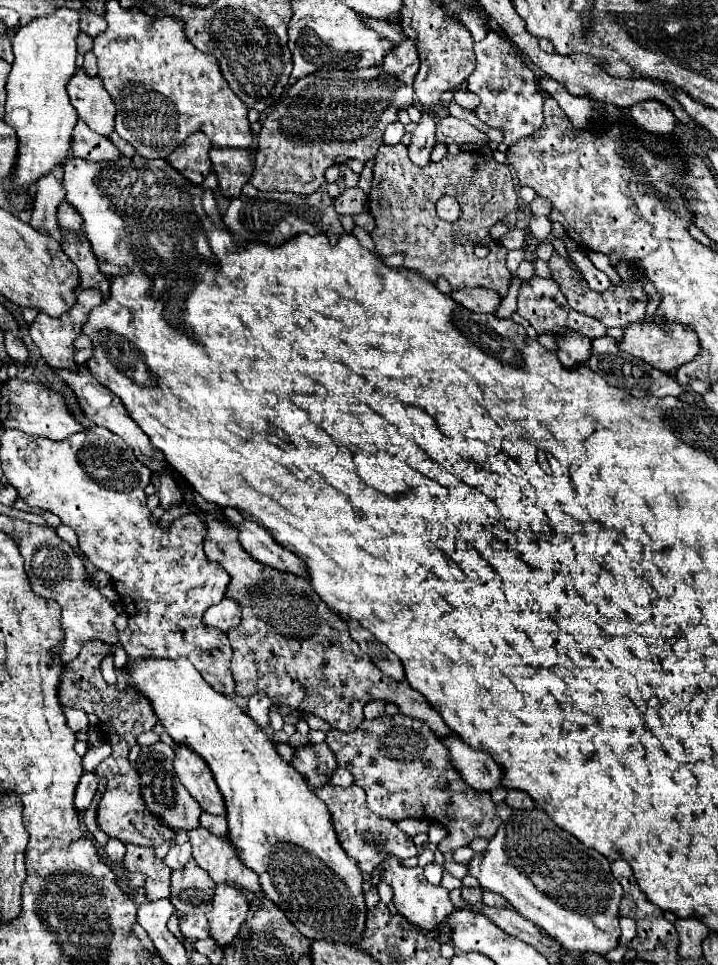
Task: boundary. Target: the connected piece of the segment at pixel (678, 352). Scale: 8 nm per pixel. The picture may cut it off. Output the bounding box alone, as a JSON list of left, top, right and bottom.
[620,323,700,373]

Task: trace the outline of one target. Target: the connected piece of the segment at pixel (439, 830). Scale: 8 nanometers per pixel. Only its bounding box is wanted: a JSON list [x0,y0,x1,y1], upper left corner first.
[428,823,448,845]

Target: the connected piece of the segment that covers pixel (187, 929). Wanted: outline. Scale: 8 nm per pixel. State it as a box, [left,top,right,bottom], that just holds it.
[178,913,210,941]

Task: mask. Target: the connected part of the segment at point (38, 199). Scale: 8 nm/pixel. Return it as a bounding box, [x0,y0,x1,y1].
[30,175,64,233]

